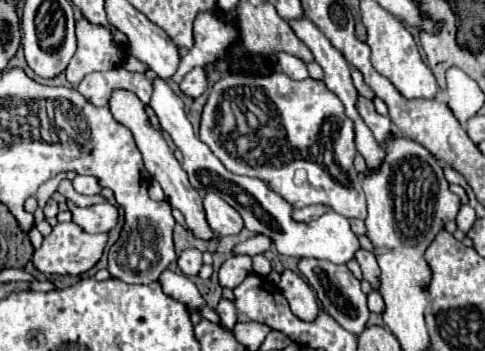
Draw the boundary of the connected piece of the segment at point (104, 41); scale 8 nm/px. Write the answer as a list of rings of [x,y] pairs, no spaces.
[[[85,17],[75,23],[77,53],[73,55],[65,77],[77,87],[79,81],[93,71],[107,71],[121,67],[125,61],[125,47],[115,41],[115,35],[105,25],[91,25]]]

